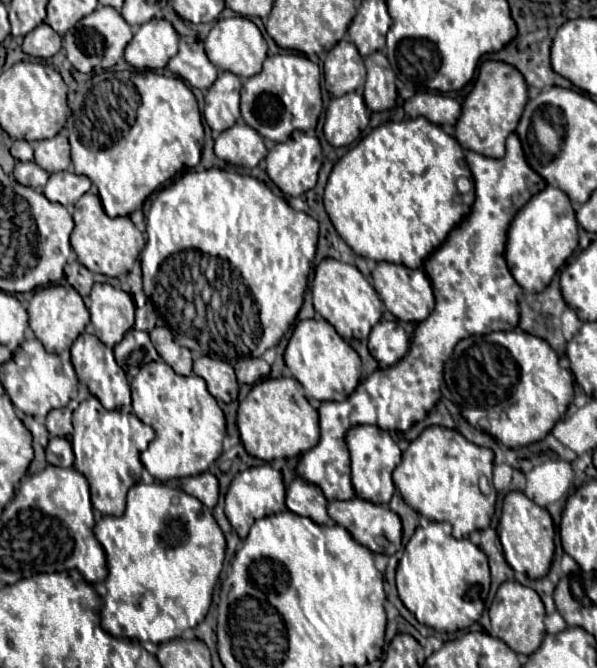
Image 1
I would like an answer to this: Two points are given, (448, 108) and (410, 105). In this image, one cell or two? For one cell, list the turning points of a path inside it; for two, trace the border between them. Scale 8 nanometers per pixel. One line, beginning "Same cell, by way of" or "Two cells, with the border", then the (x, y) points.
Same cell, by way of (440, 107)

